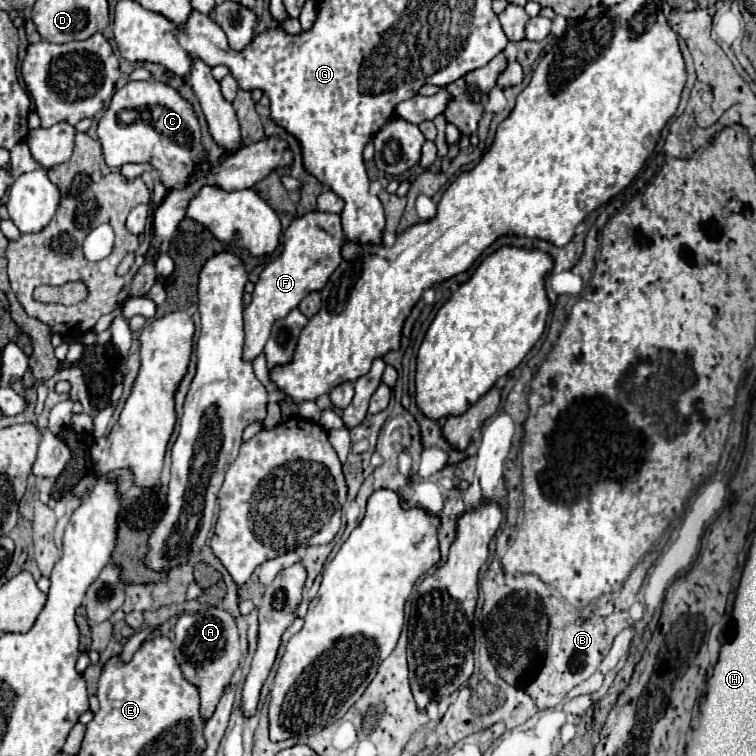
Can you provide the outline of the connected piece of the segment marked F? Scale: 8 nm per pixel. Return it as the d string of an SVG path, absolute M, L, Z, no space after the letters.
M310 211L302 217L294 217L290 227L284 233L284 247L282 253L266 265L260 273L256 289L252 293L252 303L244 309L244 359L252 361L256 355L262 353L264 343L270 335L270 329L276 319L282 319L290 313L290 309L298 307L298 303L312 291L320 291L330 275L340 265L340 251L346 241L342 231L342 219L334 213L324 211Z

